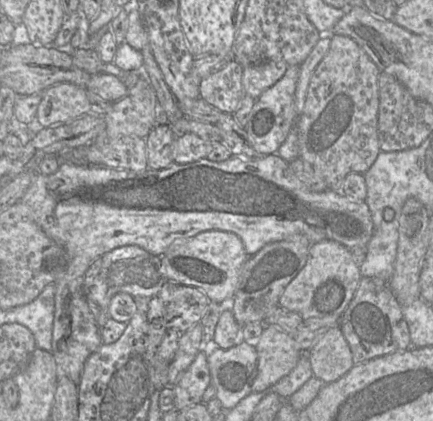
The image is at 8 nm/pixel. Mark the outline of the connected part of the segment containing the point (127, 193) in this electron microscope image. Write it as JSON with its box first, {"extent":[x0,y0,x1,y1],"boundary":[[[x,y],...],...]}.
{"extent":[20,153,373,383],"boundary":[[[277,153],[264,155],[260,158],[239,157],[232,154],[229,159],[222,162],[213,162],[207,158],[202,158],[188,164],[177,164],[173,162],[170,166],[164,169],[153,170],[151,168],[147,168],[142,172],[134,172],[126,169],[112,169],[105,166],[76,165],[71,162],[61,162],[58,170],[51,175],[44,175],[41,172],[32,174],[31,184],[20,201],[31,210],[32,218],[42,228],[42,230],[60,246],[62,246],[67,255],[68,265],[65,273],[60,279],[52,283],[56,286],[56,293],[51,352],[56,362],[57,377],[66,376],[75,383],[79,383],[80,381],[81,372],[87,358],[96,351],[102,343],[100,327],[97,325],[87,302],[87,291],[84,290],[83,279],[90,264],[94,260],[101,258],[105,253],[118,247],[135,245],[153,255],[161,257],[175,242],[188,239],[198,235],[199,233],[211,230],[225,231],[237,235],[243,242],[248,256],[256,254],[268,243],[286,240],[294,235],[306,236],[311,244],[323,240],[332,240],[344,245],[348,249],[351,249],[357,245],[367,245],[373,234],[373,222],[369,207],[365,201],[353,200],[345,194],[340,194],[339,192],[329,189],[322,192],[313,192],[309,190],[295,176],[289,166],[289,163],[283,160]]]}

